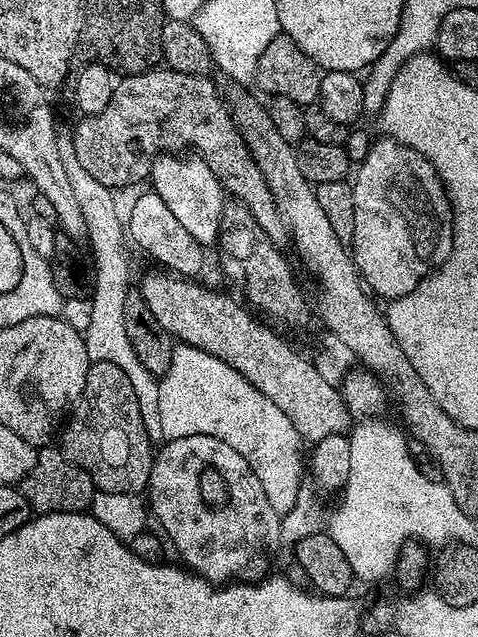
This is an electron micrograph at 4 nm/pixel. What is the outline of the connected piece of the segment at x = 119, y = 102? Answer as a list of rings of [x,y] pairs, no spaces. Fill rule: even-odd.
[[[156,67],[145,73],[132,72],[130,75],[120,76],[117,91],[113,91],[113,99],[109,99],[105,111],[92,117],[83,117],[80,125],[73,129],[77,159],[81,167],[85,167],[85,171],[89,171],[93,179],[97,179],[97,183],[101,183],[112,191],[127,189],[130,185],[139,185],[142,181],[144,184],[151,175],[151,162],[160,152],[159,132],[163,129],[163,120],[166,119],[167,113],[171,113],[172,135],[181,144],[192,145],[195,148],[192,150],[202,156],[204,163],[223,184],[224,190],[234,200],[242,201],[250,207],[253,219],[257,219],[261,231],[265,231],[265,235],[269,235],[271,241],[283,243],[284,240],[286,242],[289,237],[287,224],[284,223],[283,216],[279,214],[279,208],[273,199],[273,191],[269,189],[269,183],[265,175],[261,173],[261,167],[257,167],[249,147],[243,141],[243,136],[239,134],[228,102],[227,105],[223,102],[218,87],[211,80],[210,76],[185,75],[166,67]]]

